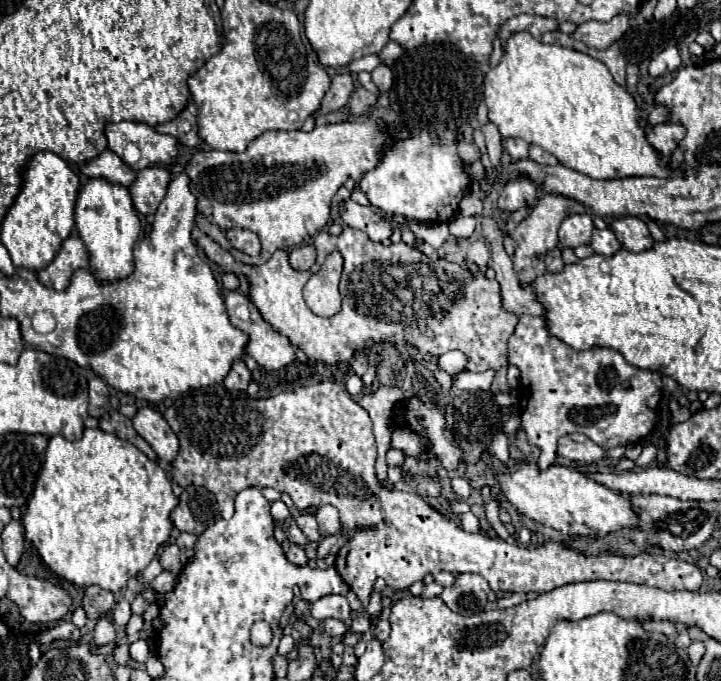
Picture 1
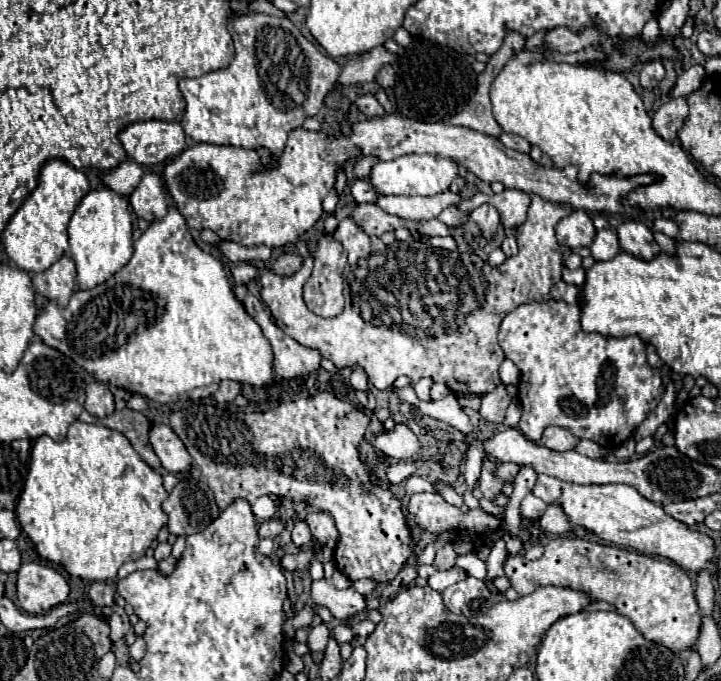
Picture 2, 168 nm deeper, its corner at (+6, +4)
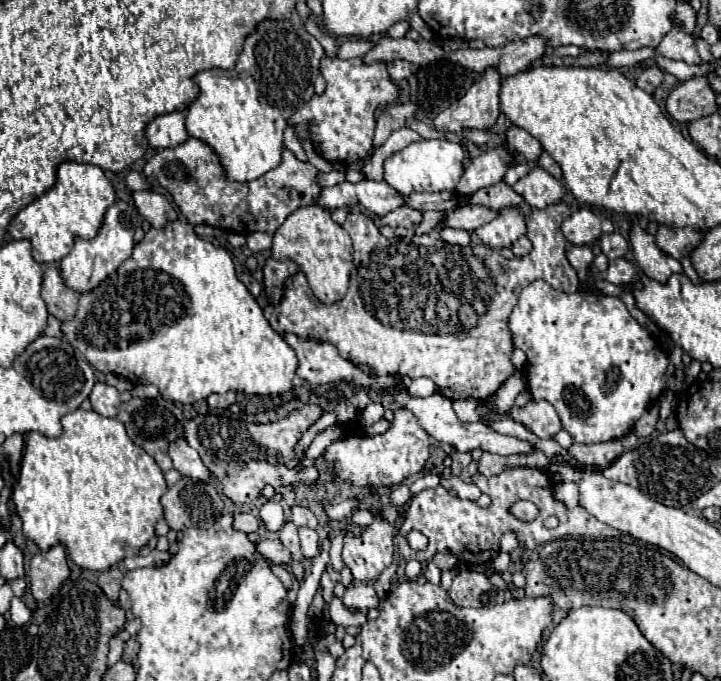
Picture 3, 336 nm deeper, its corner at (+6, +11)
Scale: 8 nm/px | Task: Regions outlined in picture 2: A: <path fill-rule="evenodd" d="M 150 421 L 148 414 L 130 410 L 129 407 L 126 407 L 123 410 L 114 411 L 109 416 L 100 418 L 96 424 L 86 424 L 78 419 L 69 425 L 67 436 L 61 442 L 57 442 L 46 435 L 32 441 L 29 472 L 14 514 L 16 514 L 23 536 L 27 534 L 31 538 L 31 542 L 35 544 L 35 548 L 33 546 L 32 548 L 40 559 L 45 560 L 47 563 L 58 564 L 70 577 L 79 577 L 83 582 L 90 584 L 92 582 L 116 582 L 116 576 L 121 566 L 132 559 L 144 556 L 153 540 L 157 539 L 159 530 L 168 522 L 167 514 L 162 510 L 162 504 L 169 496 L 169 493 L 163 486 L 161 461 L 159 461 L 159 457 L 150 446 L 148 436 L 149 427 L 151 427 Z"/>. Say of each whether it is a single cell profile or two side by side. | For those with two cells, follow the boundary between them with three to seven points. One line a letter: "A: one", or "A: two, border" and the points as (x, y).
A: two, border (99, 422), (116, 429), (145, 461), (155, 470), (160, 470)

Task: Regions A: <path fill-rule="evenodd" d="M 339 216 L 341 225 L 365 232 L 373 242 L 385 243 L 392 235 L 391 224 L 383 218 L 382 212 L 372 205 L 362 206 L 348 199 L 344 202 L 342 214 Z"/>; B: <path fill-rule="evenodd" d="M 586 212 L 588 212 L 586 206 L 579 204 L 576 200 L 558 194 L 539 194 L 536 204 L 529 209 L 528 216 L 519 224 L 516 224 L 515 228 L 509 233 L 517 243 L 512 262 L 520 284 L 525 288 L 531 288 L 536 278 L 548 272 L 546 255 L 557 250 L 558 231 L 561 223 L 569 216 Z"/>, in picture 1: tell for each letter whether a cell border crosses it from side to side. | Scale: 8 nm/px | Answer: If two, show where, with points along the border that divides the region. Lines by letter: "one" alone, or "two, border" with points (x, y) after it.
A: one
B: one

